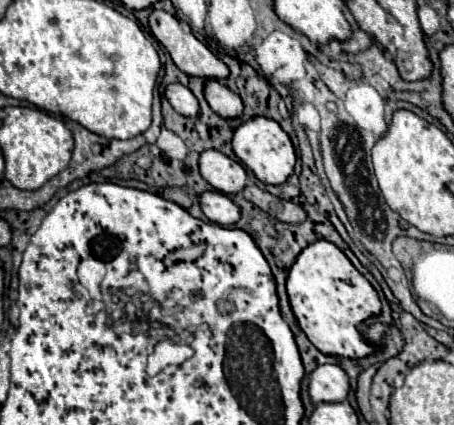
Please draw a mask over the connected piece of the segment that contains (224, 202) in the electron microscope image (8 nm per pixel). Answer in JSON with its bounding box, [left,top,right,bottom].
[200,190,240,226]

